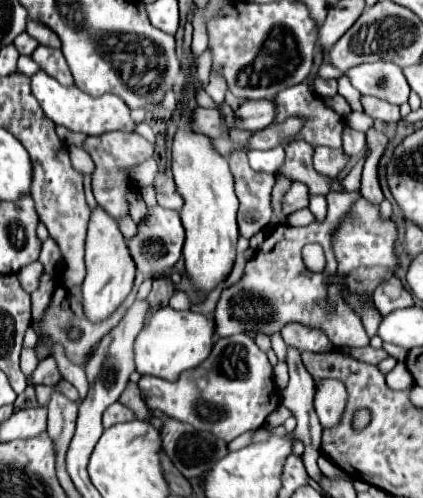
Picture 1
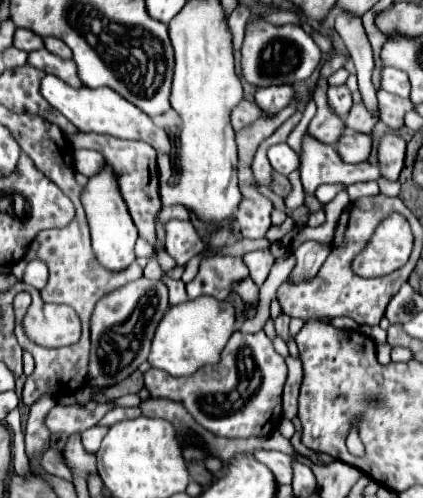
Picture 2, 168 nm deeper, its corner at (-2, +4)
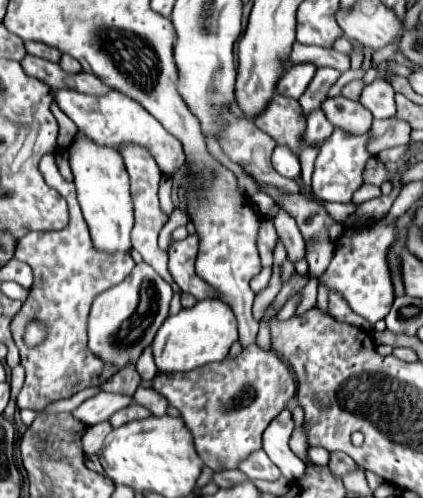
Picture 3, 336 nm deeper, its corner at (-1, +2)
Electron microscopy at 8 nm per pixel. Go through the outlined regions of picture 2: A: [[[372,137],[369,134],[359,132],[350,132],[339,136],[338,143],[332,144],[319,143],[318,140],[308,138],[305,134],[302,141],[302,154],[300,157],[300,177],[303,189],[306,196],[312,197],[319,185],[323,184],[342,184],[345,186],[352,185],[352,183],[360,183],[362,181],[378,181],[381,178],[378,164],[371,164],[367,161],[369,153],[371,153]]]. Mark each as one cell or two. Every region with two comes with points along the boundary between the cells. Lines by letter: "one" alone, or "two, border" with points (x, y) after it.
A: two, border (335, 146), (334, 149), (338, 156), (347, 163), (358, 163), (366, 160)

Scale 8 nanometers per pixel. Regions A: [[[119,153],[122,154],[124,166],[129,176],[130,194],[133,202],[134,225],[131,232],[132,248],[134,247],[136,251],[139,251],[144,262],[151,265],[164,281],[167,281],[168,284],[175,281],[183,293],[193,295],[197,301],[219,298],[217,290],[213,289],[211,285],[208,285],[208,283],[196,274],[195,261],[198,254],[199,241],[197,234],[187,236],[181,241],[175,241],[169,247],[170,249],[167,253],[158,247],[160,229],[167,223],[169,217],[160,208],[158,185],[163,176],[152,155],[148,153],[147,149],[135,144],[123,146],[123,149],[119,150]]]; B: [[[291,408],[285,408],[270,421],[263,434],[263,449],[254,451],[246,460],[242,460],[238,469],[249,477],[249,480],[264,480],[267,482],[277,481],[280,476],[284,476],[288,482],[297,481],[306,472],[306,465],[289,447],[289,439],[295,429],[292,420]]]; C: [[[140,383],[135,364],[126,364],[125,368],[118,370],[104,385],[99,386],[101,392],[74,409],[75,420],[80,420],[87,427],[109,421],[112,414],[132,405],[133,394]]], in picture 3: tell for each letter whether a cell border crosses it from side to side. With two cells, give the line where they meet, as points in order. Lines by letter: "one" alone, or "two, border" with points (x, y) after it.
A: two, border (167, 253), (167, 266), (173, 280)
B: two, border (262, 450), (267, 454), (281, 475)
C: two, border (101, 391), (106, 390), (132, 396)

